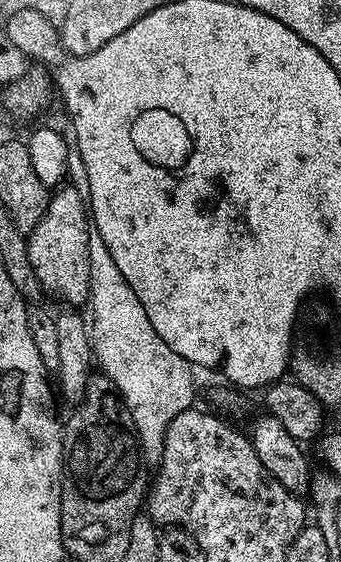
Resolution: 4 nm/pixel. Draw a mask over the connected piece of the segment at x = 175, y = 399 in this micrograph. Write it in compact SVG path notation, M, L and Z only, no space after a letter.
M91 230L88 233L88 277L90 278L90 298L88 308L88 330L93 358L100 366L101 374L106 375L114 385L123 406L131 415L132 425L138 433L142 458L147 464L156 465L162 460L164 453L164 437L172 417L191 410L194 403L194 375L192 365L180 353L172 353L164 341L160 341L160 333L152 329L152 321L148 321L148 313L144 313L144 305L140 305L140 297L132 293L132 285L124 281L124 273L112 261L112 253L108 253L108 245L104 245L104 237Z

